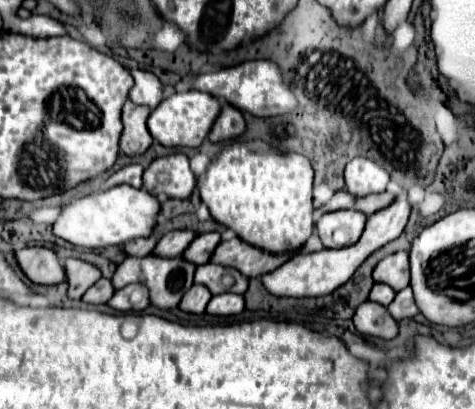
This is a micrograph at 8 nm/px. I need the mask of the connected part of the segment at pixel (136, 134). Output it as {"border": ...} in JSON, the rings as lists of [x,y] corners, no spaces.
{"border":[[[130,100],[124,104],[124,112],[122,112],[124,132],[120,138],[120,150],[126,156],[140,156],[150,148],[154,138],[150,136],[146,126],[148,116],[150,116],[150,108],[136,106]]]}

